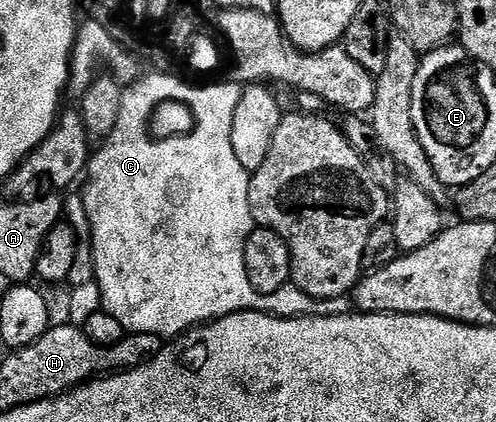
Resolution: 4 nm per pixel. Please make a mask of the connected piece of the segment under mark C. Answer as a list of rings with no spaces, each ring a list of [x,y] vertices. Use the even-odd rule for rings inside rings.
[[[183,81],[183,90],[185,90],[185,100],[178,98],[164,98],[156,106],[155,113],[149,110],[151,126],[148,129],[148,135],[145,136],[145,130],[139,128],[141,124],[127,126],[127,130],[121,134],[123,128],[113,126],[113,130],[107,138],[102,139],[99,151],[90,155],[85,171],[85,181],[83,186],[83,210],[87,213],[87,222],[91,225],[91,258],[95,261],[95,274],[102,295],[102,309],[109,312],[111,316],[120,321],[123,330],[132,334],[153,334],[164,340],[170,340],[181,334],[195,329],[196,326],[206,325],[208,322],[224,318],[226,315],[236,314],[238,311],[257,310],[263,313],[278,313],[284,318],[300,317],[319,317],[321,315],[345,315],[352,313],[353,302],[350,297],[330,298],[320,302],[316,298],[311,298],[307,293],[301,292],[294,283],[290,282],[283,286],[281,294],[263,295],[256,292],[249,280],[247,261],[245,252],[247,251],[248,238],[253,229],[253,219],[251,209],[249,208],[249,184],[251,183],[251,174],[237,160],[233,153],[233,112],[237,112],[237,104],[241,100],[244,87],[238,82],[217,82],[214,84],[192,84],[190,81]],[[178,114],[184,114],[183,123],[172,132],[171,138],[159,138],[167,130],[166,118],[175,118]]]

